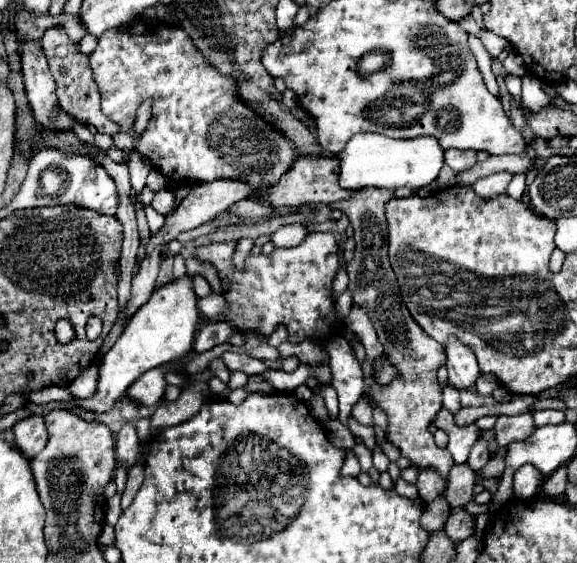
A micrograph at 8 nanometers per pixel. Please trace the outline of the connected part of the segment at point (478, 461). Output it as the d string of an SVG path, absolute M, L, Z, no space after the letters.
M487 429L487 431L481 431L481 435L477 437L475 445L471 447L471 453L469 453L469 467L471 469L481 469L485 467L485 463L489 461L489 443L495 441L495 431L493 429Z

